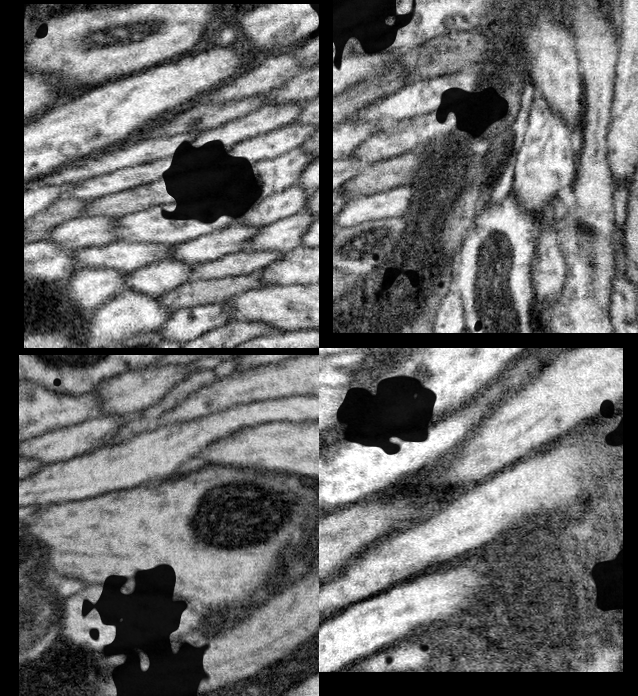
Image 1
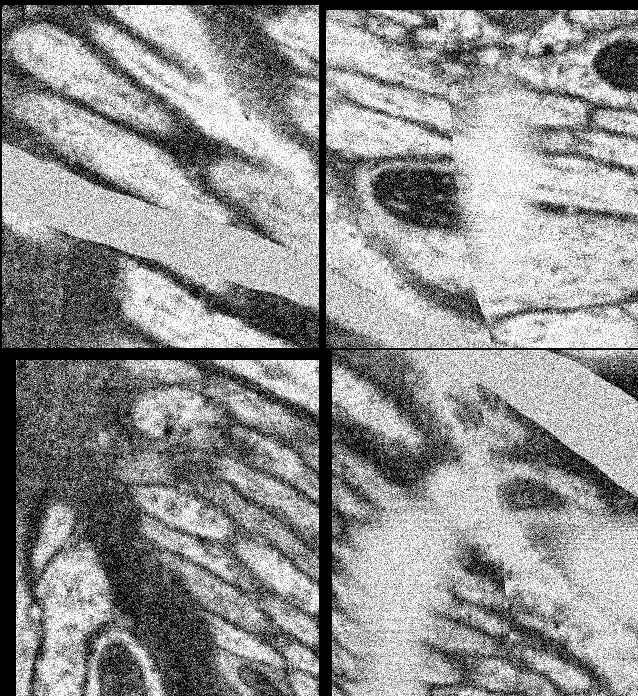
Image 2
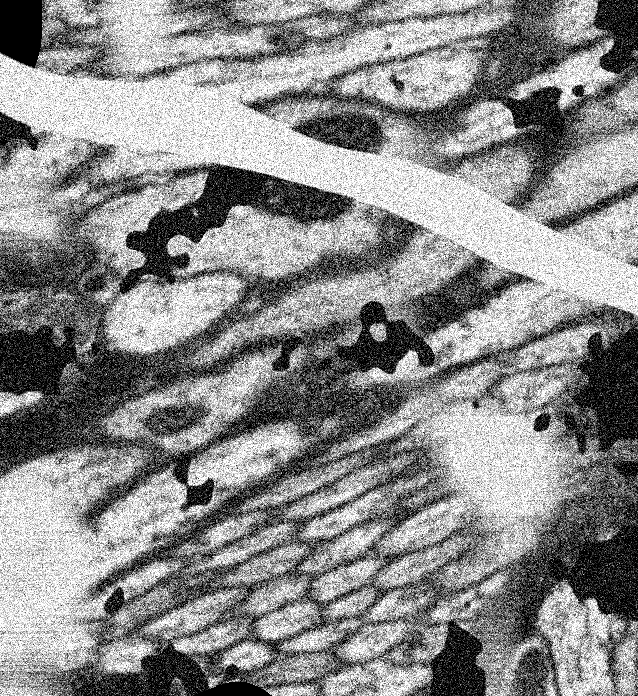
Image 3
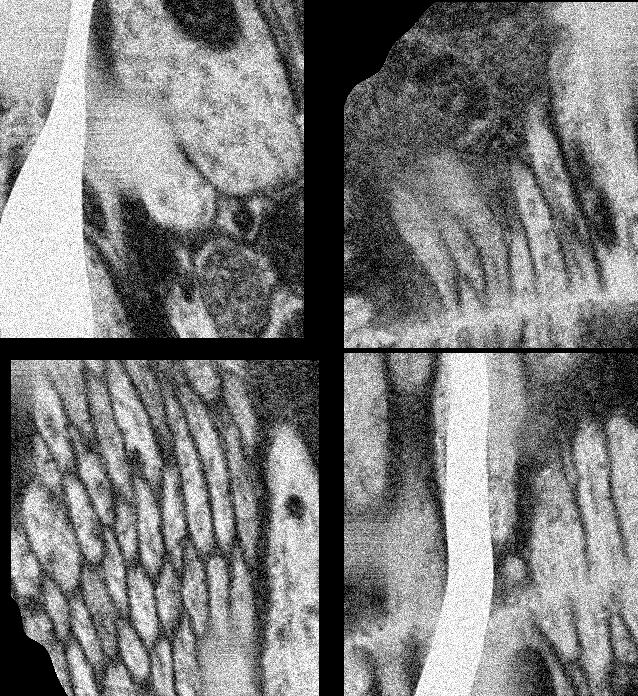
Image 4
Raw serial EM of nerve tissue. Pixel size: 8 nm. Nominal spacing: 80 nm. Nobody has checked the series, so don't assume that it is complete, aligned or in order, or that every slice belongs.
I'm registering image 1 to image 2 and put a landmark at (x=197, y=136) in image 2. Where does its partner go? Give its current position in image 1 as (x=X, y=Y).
(x=461, y=462)

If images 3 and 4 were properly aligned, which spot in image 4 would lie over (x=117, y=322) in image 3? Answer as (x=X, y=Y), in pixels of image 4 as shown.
(x=200, y=235)

